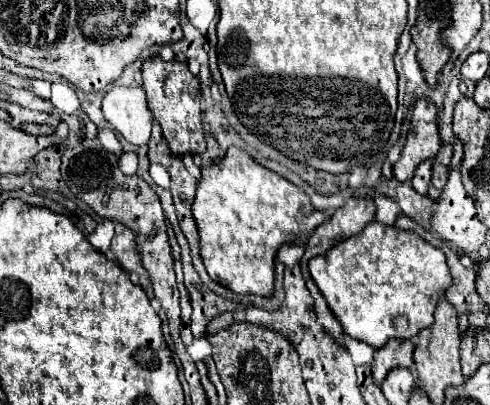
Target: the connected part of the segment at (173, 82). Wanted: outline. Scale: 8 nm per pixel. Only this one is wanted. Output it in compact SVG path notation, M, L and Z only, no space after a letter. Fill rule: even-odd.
M159 56L147 58L143 62L143 88L147 92L147 106L155 120L161 124L163 136L175 152L175 156L181 156L183 152L189 154L201 154L205 150L205 136L203 136L203 110L201 110L201 88L199 78L193 76L187 68L187 62L169 60L163 62Z

